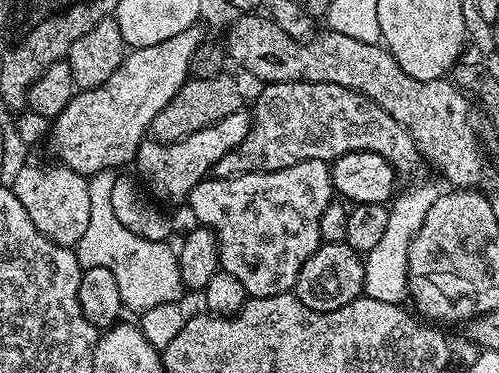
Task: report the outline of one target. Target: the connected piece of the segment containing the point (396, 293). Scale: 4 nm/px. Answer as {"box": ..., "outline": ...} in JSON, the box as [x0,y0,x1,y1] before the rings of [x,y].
{"box":[362,183,440,304],"outline":[[[423,183],[412,191],[396,194],[389,203],[389,221],[381,242],[371,251],[366,252],[363,260],[365,279],[362,294],[368,299],[402,304],[408,298],[407,270],[409,269],[409,245],[421,229],[421,221],[425,221],[425,213],[433,209],[433,201],[437,201],[440,192]]]}

